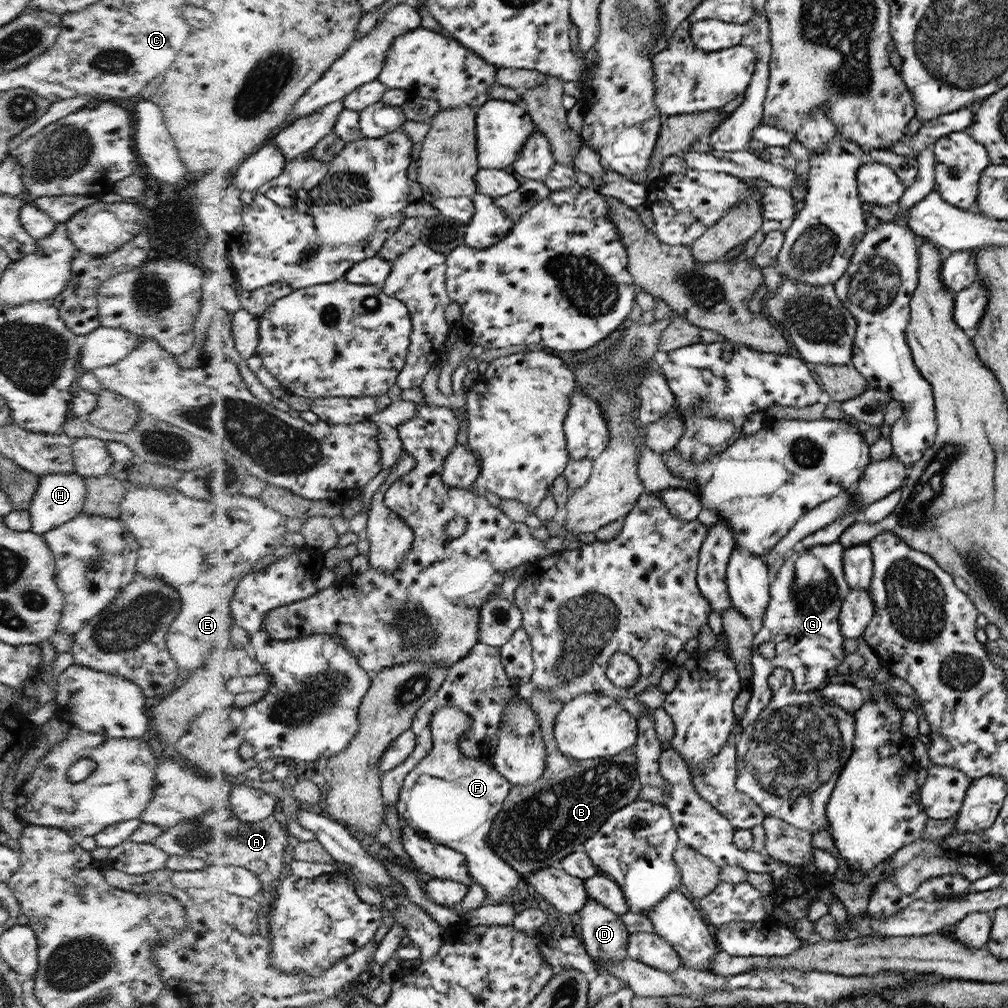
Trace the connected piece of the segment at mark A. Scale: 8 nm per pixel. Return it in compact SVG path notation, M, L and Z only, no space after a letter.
M216 808L204 812L197 819L162 828L163 833L151 843L169 856L196 856L208 865L243 866L253 870L267 887L278 882L286 869L286 848L290 842L287 826L274 815L260 822L244 822L229 808Z

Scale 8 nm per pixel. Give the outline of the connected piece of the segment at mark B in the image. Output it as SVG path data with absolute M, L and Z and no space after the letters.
M536 688L528 701L541 725L548 768L541 780L533 785L512 785L498 818L494 818L489 830L489 846L523 877L535 870L558 865L563 858L580 849L613 813L638 798L642 785L634 748L623 750L614 757L590 761L566 757L553 735L557 714L565 704Z

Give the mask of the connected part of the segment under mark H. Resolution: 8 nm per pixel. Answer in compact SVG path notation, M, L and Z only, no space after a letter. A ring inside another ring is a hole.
M77 473L40 477L29 509L32 532L43 535L66 525L83 512L85 498L86 483Z

